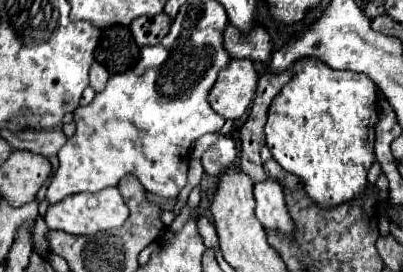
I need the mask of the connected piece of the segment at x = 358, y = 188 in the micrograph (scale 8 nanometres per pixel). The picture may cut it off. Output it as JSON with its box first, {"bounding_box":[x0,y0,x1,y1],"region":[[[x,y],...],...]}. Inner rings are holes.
{"bounding_box":[266,57,378,207],"region":[[[308,57],[294,65],[294,81],[286,83],[270,105],[266,145],[274,159],[302,181],[316,205],[338,207],[368,187],[368,169],[376,161],[376,123],[378,95],[370,77],[334,71],[320,59]]]}

